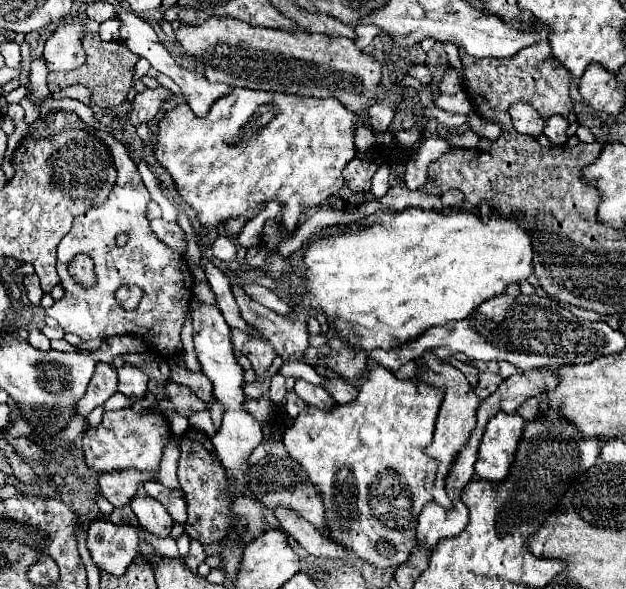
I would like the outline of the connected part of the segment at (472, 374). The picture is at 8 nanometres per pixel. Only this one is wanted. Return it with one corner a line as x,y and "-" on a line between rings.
450,359
450,363
452,363
456,369
460,369
460,371
466,375
466,379
468,379
468,383
470,383
472,387
476,387
476,383
478,383
478,369
476,369
474,365
460,363
458,359

